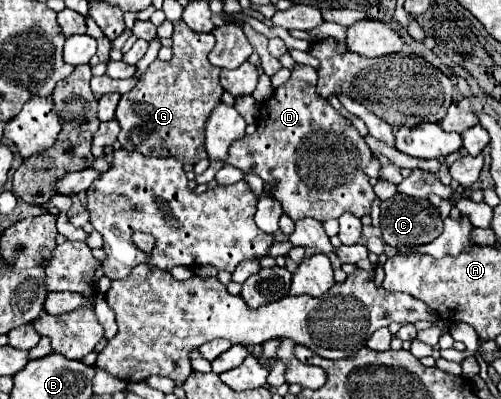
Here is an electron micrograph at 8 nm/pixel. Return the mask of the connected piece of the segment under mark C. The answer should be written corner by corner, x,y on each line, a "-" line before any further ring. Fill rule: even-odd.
395,194
393,198
381,202
381,230
383,230
383,240
389,246
395,246
401,250
401,248
427,244
441,234
441,228
443,228
443,220
437,208
429,200
417,200
405,194

